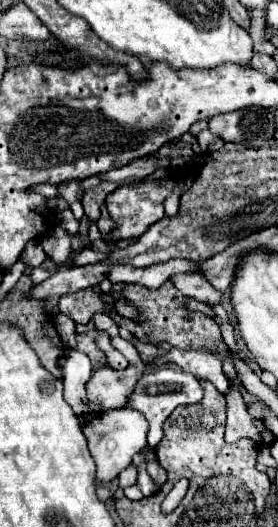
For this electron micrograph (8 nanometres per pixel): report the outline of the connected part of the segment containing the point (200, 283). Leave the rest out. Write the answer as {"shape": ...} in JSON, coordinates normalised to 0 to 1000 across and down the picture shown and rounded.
{"shape":[[[640,518],[619,526],[619,537],[676,564],[712,567],[727,575],[741,575],[748,583],[770,583],[799,571],[799,556],[784,548],[770,548],[748,529],[734,529],[712,518]]]}

